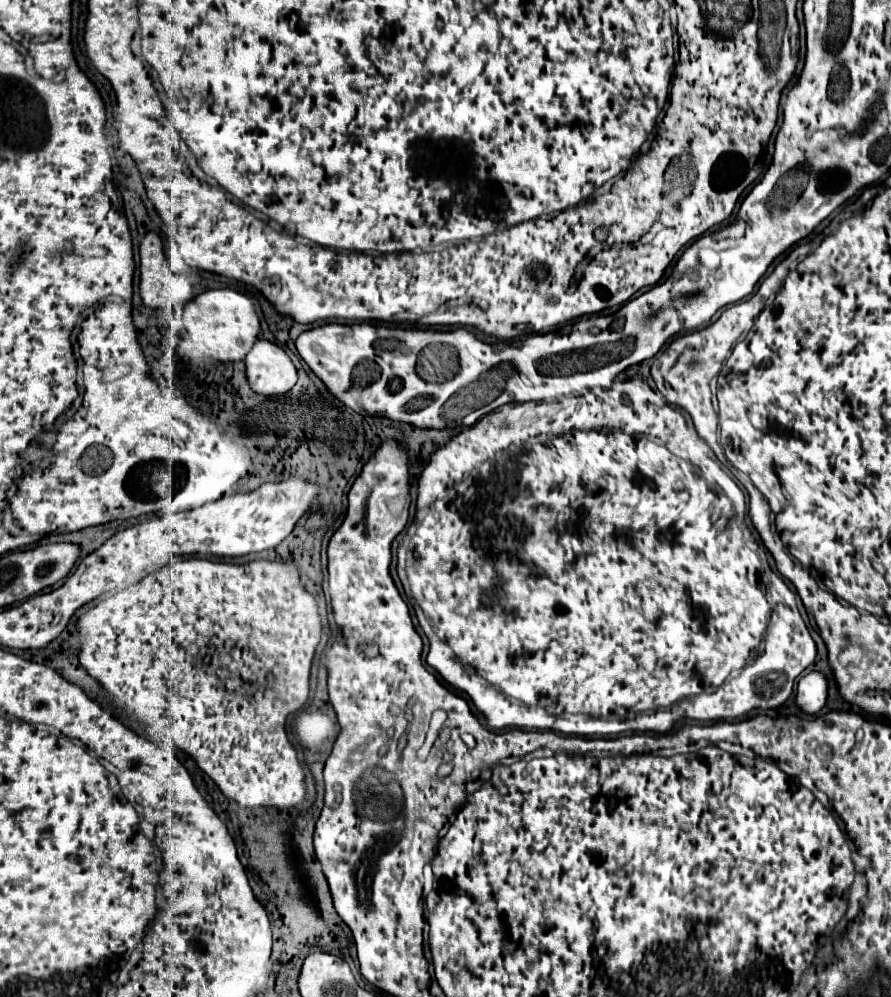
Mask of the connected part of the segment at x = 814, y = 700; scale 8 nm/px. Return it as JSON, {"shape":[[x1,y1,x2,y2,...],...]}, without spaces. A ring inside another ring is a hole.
{"shape":[[813,671,807,673,797,687,797,695,795,695,795,705,807,713,807,715,817,715,827,699,827,679]]}

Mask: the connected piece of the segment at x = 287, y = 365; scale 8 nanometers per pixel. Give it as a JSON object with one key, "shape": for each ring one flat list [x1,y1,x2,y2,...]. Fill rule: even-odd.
{"shape":[[257,339,245,357,247,383,263,397,279,397,293,389,297,371,287,353,267,339]]}

